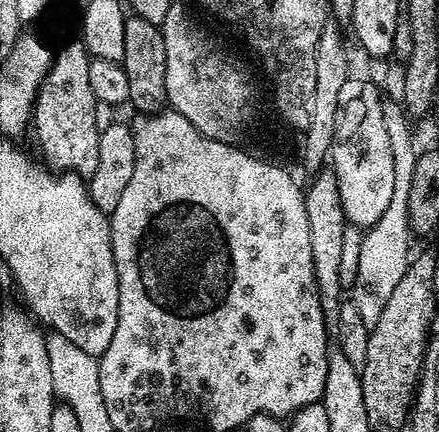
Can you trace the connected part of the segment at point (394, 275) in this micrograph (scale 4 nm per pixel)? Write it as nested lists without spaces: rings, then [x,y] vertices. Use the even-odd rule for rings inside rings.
[[[396,99],[384,101],[383,123],[387,125],[387,134],[391,138],[391,154],[395,158],[395,194],[383,216],[364,233],[362,250],[359,253],[358,277],[355,278],[351,291],[351,299],[355,302],[359,315],[362,316],[363,322],[370,326],[379,322],[379,314],[383,314],[383,306],[387,306],[395,286],[399,286],[403,274],[409,268],[411,233],[407,200],[411,194],[411,176],[415,174],[415,162],[419,155],[418,149],[413,149],[413,136],[409,133],[410,117]]]

